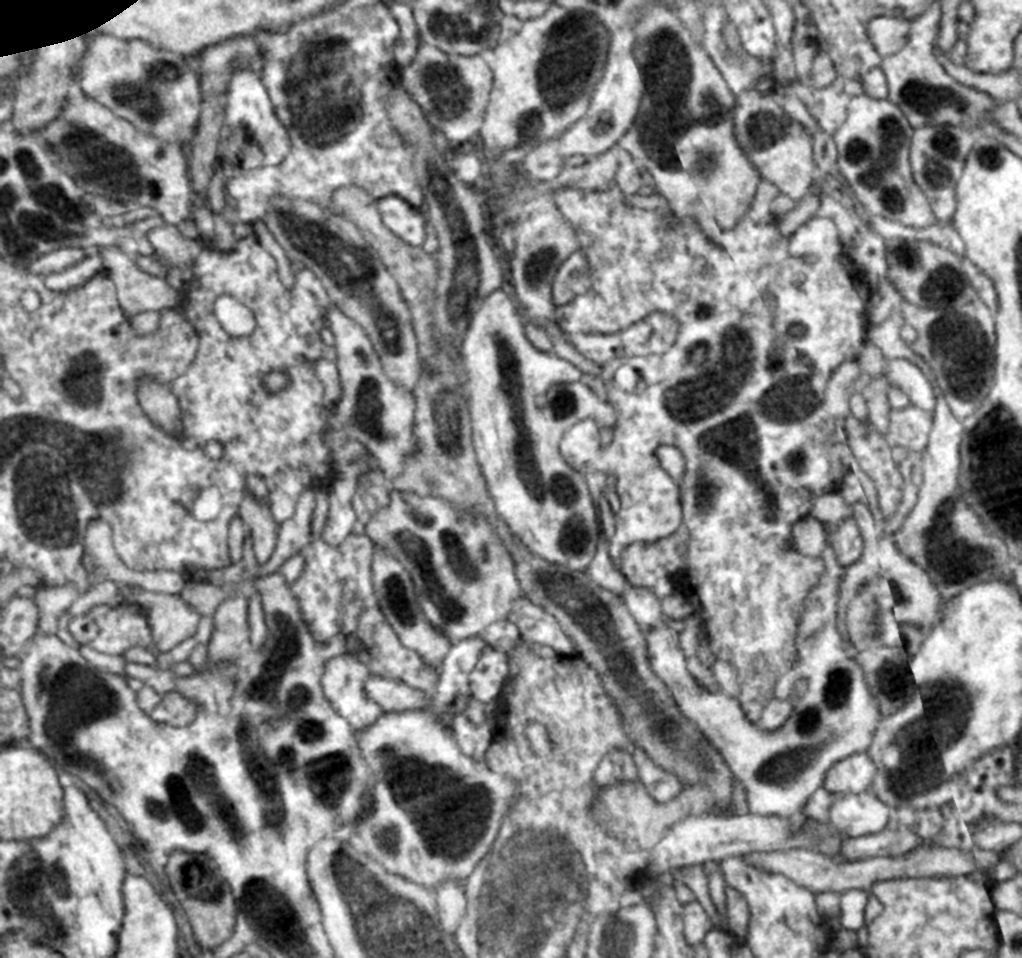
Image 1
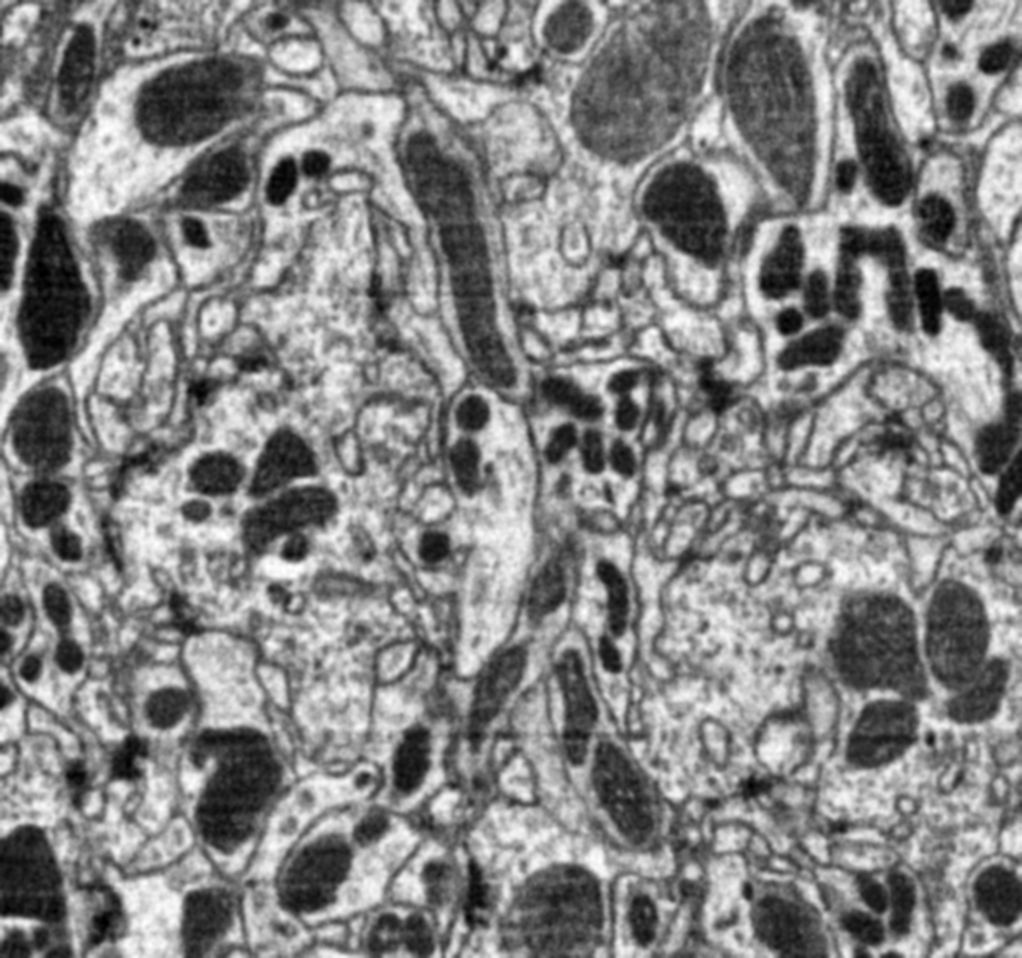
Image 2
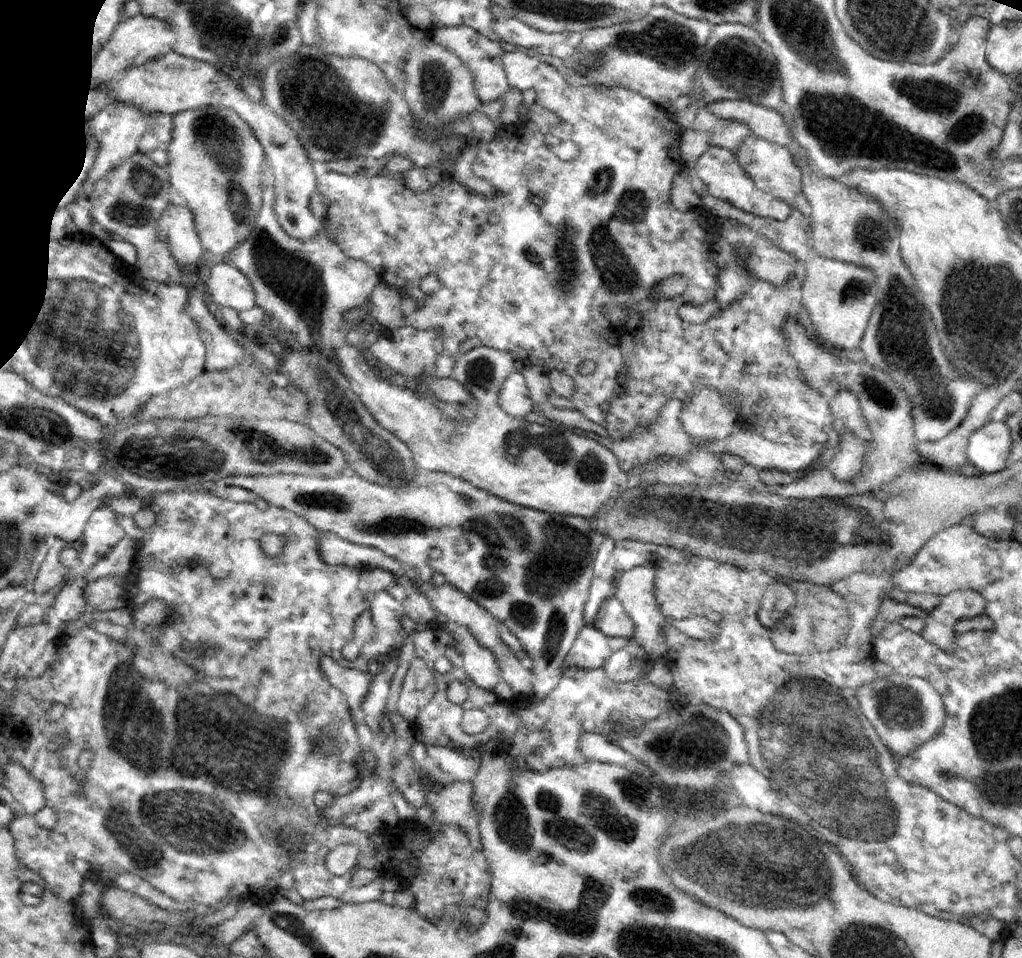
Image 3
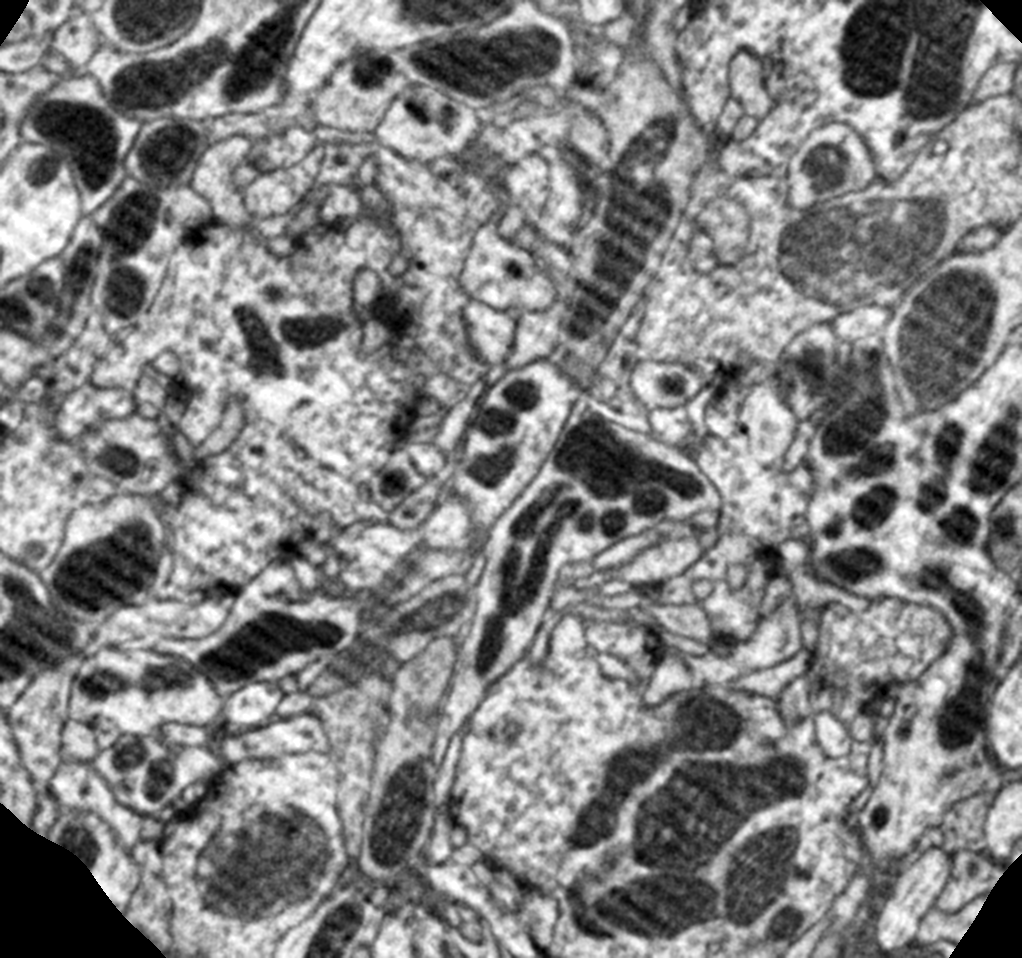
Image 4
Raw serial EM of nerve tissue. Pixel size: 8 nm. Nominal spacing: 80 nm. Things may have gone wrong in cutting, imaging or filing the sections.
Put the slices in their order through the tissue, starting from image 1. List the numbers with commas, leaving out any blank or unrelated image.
1, 2, 3, 4

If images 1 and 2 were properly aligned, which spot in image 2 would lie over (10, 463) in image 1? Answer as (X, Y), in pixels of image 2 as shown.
(977, 678)

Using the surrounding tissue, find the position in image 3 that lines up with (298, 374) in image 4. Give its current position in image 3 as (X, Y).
(559, 246)

